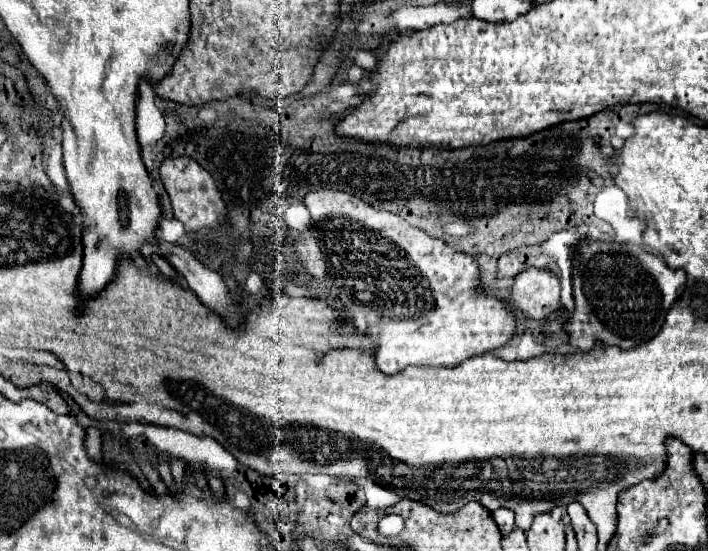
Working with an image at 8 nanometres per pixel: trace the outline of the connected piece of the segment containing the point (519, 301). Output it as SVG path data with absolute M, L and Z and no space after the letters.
M527 268L517 274L509 304L533 320L543 320L561 308L559 278L549 270Z

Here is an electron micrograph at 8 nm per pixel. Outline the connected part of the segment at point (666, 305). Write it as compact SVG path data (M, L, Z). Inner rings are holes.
M587 238L577 240L571 272L573 296L577 298L575 304L595 324L593 330L583 330L579 314L575 314L565 324L565 332L571 336L571 342L581 350L589 350L597 342L605 346L619 346L621 350L631 350L651 340L661 330L665 312L681 298L685 290L683 270L669 268L661 256L645 250L643 246L619 242L595 242Z

